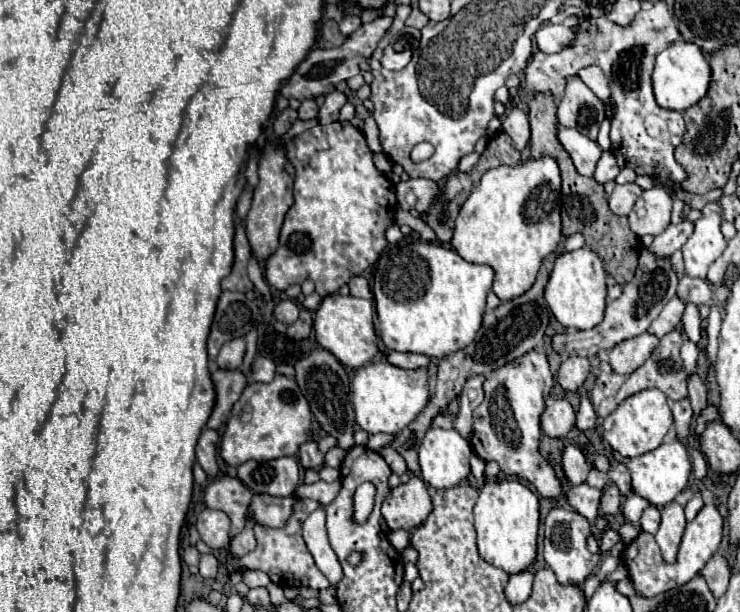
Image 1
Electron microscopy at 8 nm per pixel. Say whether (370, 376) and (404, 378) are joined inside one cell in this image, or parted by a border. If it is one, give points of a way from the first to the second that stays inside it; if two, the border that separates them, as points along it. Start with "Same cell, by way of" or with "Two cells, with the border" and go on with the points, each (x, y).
Same cell, by way of (376, 381)

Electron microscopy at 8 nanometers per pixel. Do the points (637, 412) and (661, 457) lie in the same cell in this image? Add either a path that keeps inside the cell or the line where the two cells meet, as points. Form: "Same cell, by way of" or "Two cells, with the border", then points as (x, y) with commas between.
Two cells, with the border (609, 452), (615, 450), (626, 458), (639, 457), (639, 455), (654, 451), (666, 440)

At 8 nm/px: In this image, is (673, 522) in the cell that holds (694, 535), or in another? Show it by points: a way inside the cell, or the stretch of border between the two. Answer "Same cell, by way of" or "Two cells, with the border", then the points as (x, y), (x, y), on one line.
Two cells, with the border (654, 534), (655, 541), (659, 546), (663, 559), (667, 563), (673, 564), (677, 560), (679, 547), (686, 529), (686, 522)

